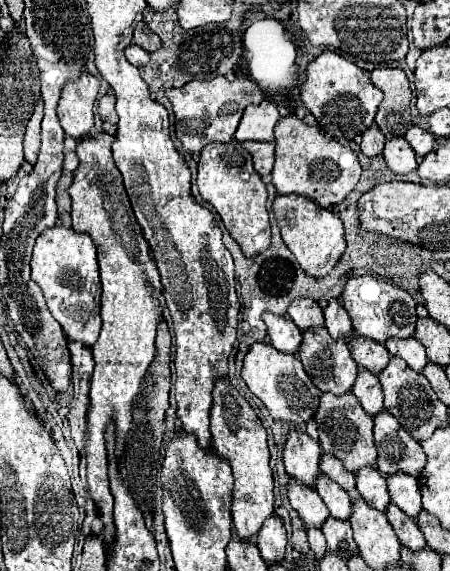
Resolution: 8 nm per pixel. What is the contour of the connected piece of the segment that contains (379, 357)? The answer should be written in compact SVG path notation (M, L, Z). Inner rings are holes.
M361 336L349 340L349 350L353 354L353 360L359 364L359 368L365 368L373 374L379 374L387 366L391 356L383 344Z

